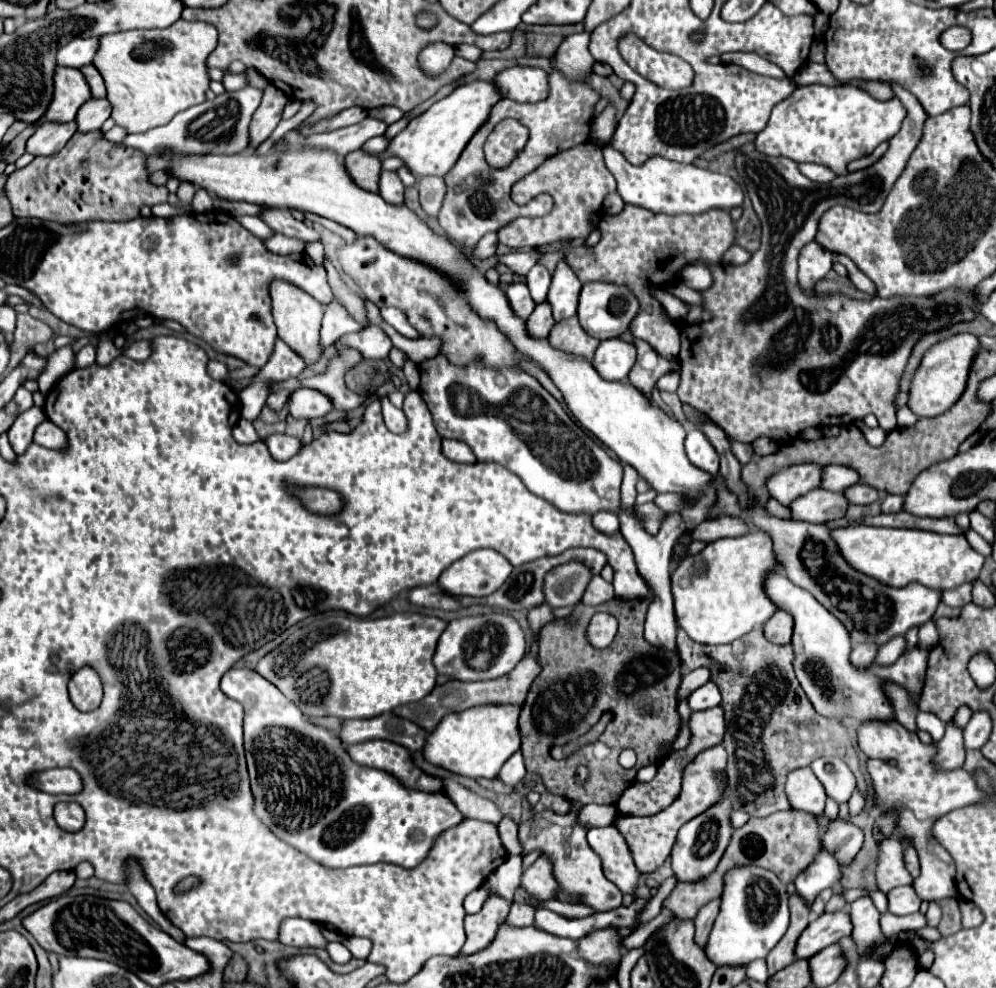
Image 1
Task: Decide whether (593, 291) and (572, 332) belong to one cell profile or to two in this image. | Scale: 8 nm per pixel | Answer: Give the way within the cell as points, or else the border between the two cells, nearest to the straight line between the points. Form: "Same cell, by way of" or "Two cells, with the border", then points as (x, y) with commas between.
Two cells, with the border (576, 316), (583, 330), (589, 336), (593, 336), (593, 338), (597, 338), (600, 341)

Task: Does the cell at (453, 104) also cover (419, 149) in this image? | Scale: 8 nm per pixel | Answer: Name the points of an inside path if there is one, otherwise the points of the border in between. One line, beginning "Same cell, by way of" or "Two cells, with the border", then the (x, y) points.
Same cell, by way of (431, 125)

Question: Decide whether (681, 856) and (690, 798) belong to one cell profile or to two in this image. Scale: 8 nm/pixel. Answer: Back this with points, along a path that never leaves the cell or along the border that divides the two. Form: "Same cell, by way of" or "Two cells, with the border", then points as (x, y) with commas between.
Two cells, with the border (670, 856), (681, 826), (684, 826), (693, 818), (704, 814), (712, 809), (713, 806), (719, 804), (727, 790)

